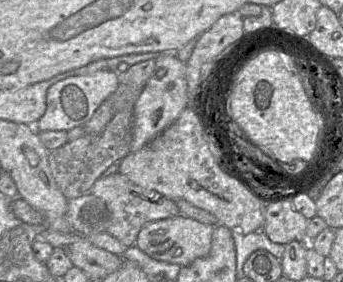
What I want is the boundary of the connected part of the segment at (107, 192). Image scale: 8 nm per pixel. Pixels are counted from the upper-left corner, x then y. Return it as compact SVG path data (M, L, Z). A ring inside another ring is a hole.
M118 172L97 179L90 193L106 204L109 212L106 232L118 239L126 248L135 245L139 231L147 223L179 215L179 210L173 200L157 191L135 185Z

